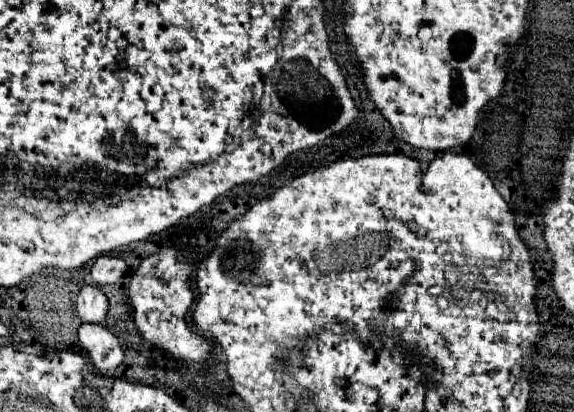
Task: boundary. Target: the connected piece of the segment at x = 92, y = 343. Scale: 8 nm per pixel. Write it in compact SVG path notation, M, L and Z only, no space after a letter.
M81 324L79 342L99 372L109 374L123 364L123 350L117 338L101 324Z

